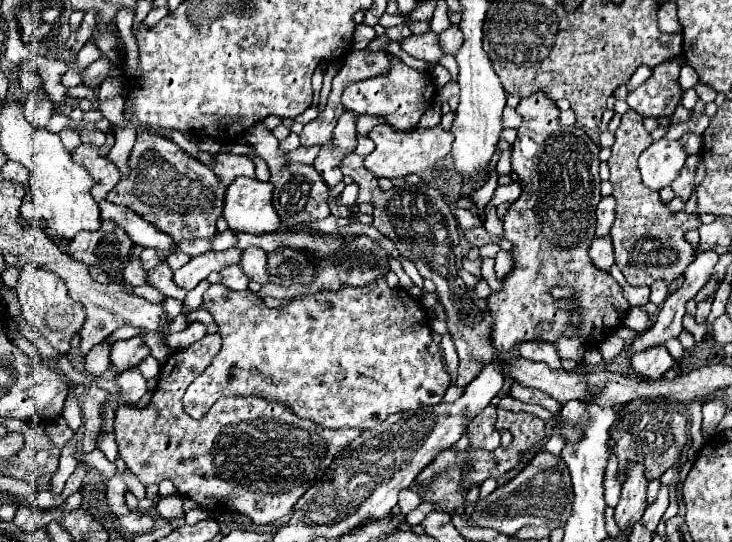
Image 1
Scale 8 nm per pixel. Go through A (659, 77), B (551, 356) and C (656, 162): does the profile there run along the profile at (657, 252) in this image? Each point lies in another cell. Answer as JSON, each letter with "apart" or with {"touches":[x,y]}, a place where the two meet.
{"A":{"touches":[636,113]},"B":"apart","C":{"touches":[640,172]}}

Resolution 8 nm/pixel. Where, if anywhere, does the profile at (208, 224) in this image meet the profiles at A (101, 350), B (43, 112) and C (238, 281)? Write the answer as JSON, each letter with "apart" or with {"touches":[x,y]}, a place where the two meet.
{"A":"apart","B":"apart","C":"apart"}

